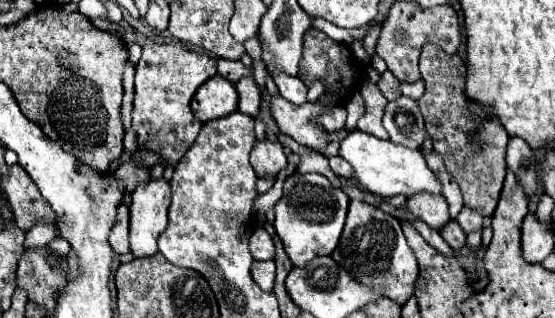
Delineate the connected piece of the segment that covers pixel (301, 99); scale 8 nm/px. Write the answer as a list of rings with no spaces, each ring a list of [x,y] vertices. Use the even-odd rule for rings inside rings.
[[[281,74],[281,78],[275,78],[275,84],[279,88],[279,94],[291,104],[295,106],[307,104],[307,86],[299,78],[289,78],[287,74]]]

